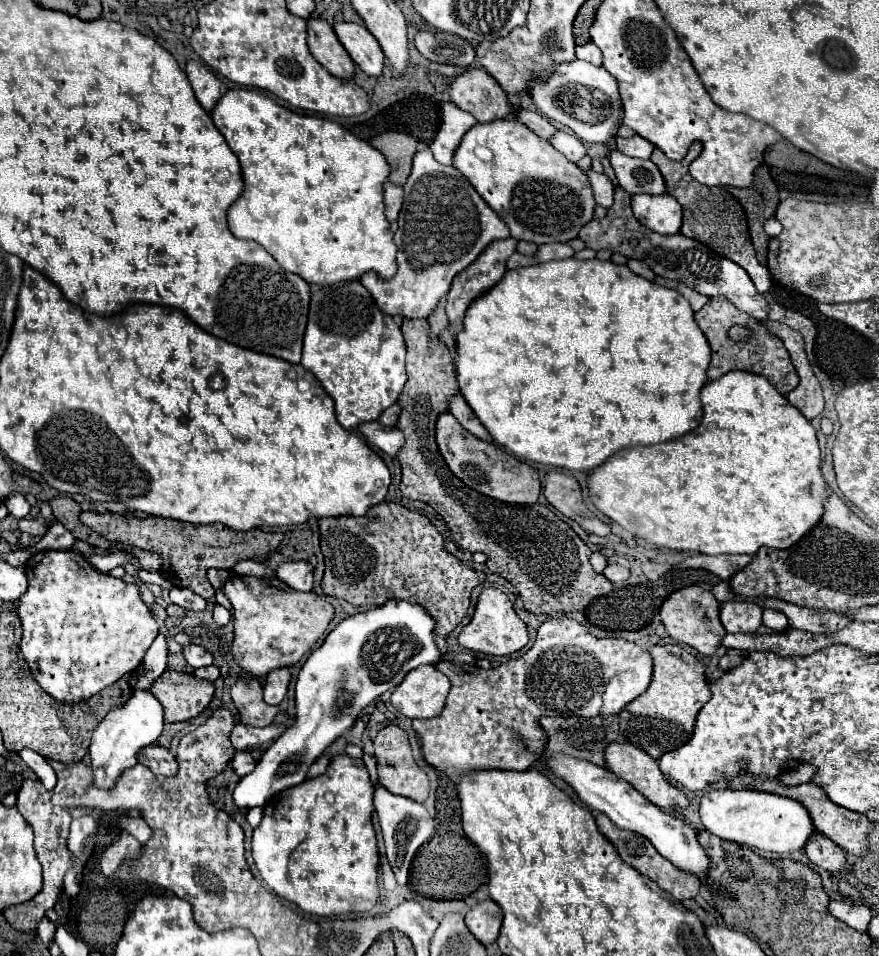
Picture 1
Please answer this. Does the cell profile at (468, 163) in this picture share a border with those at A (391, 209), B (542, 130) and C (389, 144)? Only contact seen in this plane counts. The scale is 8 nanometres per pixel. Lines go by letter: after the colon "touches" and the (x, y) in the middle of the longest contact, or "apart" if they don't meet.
A: apart
B: touches (530, 128)
C: apart

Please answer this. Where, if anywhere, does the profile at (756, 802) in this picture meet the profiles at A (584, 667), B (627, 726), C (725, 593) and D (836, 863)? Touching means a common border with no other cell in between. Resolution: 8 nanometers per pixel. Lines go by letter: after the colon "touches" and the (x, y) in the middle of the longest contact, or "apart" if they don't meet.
A: apart
B: apart
C: apart
D: touches (808, 839)

